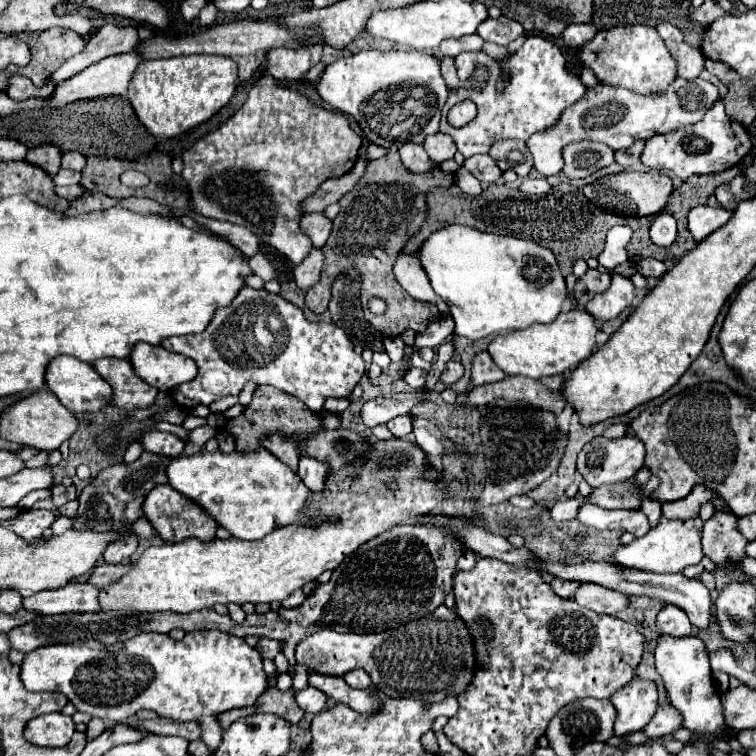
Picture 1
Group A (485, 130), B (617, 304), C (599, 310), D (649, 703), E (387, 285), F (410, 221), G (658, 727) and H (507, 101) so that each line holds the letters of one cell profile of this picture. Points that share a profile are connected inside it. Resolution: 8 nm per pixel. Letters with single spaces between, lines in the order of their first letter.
A H
B C
D
E F
G

